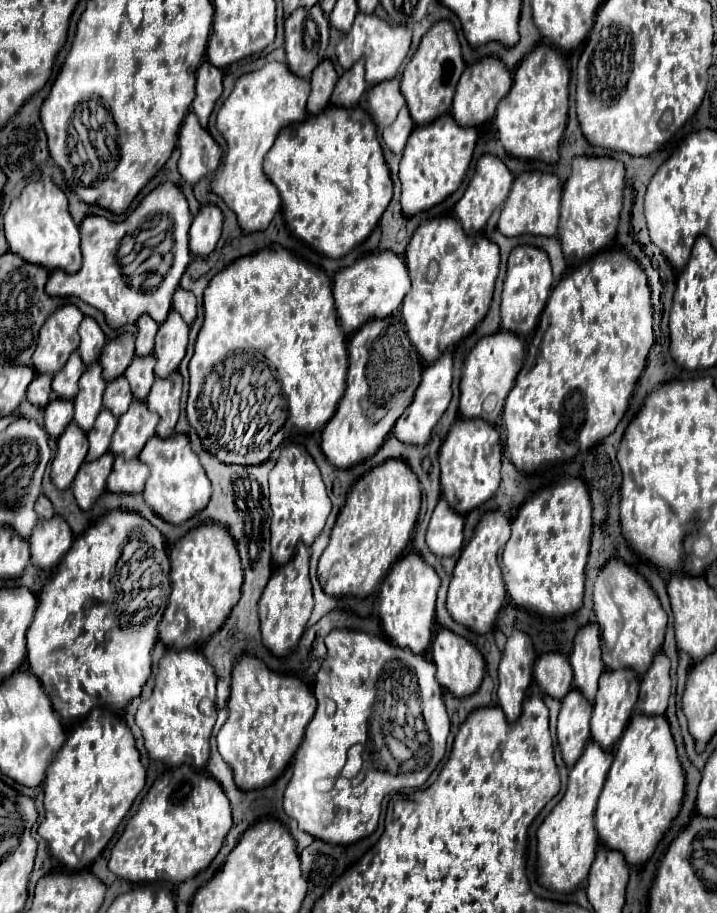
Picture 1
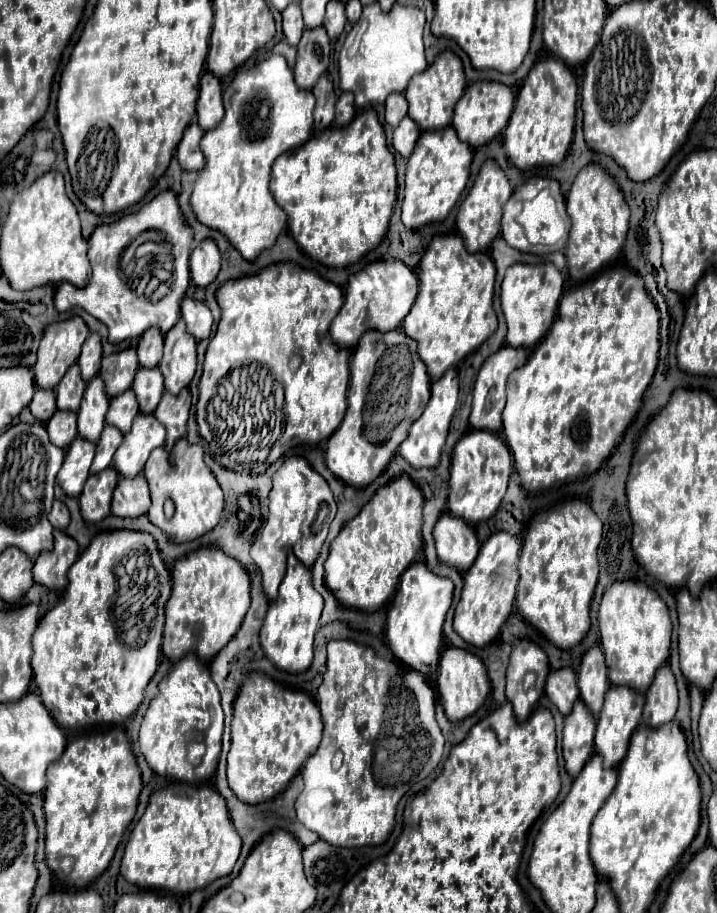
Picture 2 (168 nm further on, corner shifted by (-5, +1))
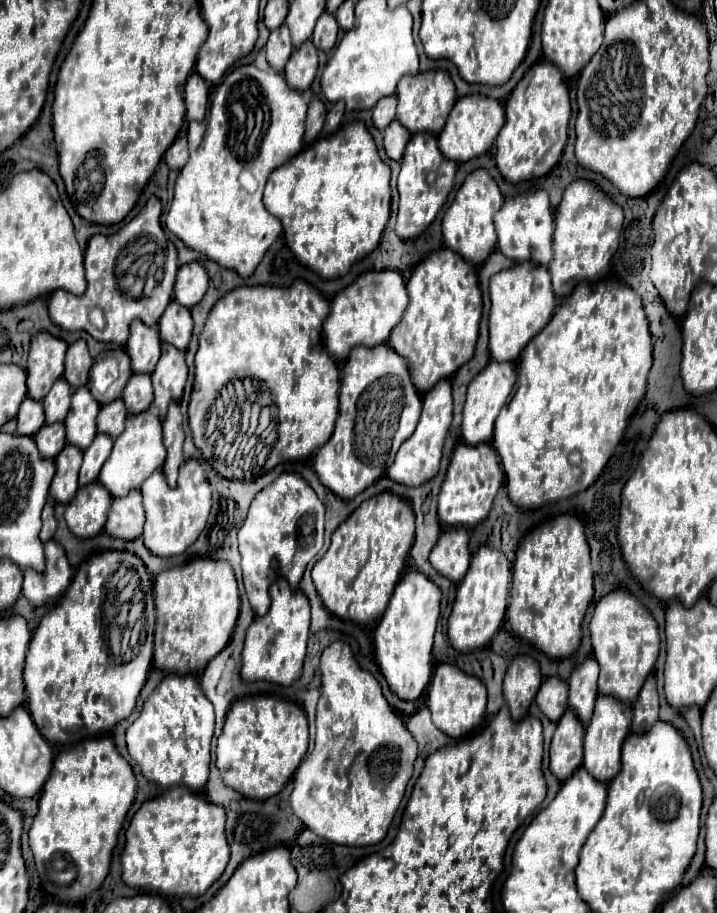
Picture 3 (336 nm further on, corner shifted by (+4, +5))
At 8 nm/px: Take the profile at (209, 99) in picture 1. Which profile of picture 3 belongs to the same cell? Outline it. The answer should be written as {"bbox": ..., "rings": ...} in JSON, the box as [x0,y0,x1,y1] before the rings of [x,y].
{"bbox":[184,73,210,121],"rings":[[[192,73],[188,77],[186,89],[184,89],[186,119],[188,121],[204,121],[206,105],[208,105],[208,95],[210,95],[208,83],[198,73]]]}

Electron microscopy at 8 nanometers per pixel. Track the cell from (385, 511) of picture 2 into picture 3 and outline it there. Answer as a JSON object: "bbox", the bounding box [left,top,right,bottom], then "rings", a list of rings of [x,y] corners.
{"bbox":[312,491,414,623],"rings":[[[384,491],[362,503],[332,535],[326,555],[314,565],[312,579],[330,613],[354,623],[370,623],[382,615],[402,575],[414,541],[412,503]]]}

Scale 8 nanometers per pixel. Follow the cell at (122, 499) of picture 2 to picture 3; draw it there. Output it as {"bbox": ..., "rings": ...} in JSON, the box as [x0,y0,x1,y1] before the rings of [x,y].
{"bbox":[104,489,144,539],"rings":[[[130,489],[128,495],[114,497],[104,531],[114,537],[134,539],[142,535],[142,527],[144,527],[142,493],[138,489]]]}

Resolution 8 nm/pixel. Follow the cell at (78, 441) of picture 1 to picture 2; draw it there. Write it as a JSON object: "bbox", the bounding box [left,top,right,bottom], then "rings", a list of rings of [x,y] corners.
{"bbox":[57,437,95,497],"rings":[[[77,437],[65,451],[65,461],[57,473],[57,483],[69,497],[79,497],[89,477],[89,467],[95,455],[95,443]]]}

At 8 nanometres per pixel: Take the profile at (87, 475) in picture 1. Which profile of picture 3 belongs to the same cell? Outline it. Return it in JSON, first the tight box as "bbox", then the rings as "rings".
{"bbox":[64,481,112,537],"rings":[[[98,481],[78,489],[76,497],[68,503],[64,513],[68,529],[76,537],[94,537],[104,529],[106,509],[110,507],[112,495]]]}

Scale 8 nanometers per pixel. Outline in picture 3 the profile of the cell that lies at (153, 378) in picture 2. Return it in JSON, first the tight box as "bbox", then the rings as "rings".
{"bbox":[122,373,152,415],"rings":[[[132,373],[130,381],[124,387],[122,399],[130,415],[142,413],[152,405],[152,379],[148,373]]]}

